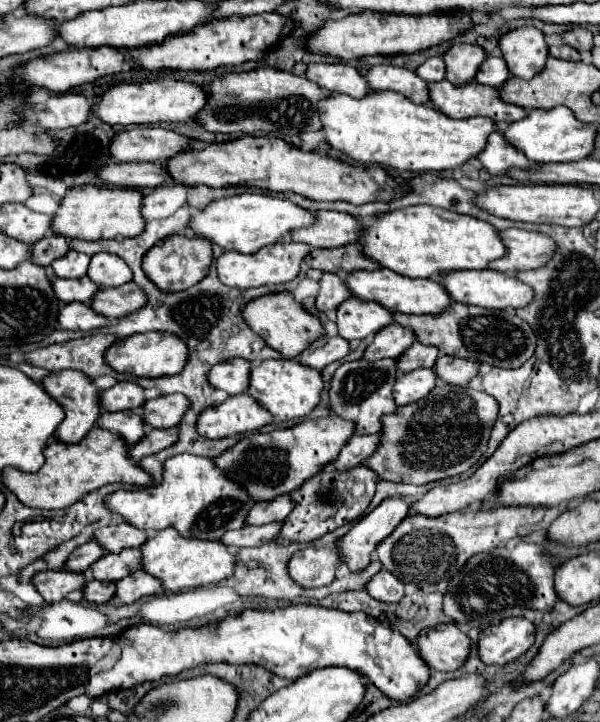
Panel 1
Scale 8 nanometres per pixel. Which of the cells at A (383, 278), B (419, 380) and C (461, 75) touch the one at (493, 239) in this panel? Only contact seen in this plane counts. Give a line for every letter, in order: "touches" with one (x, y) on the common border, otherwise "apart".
A: touches (409, 276)
B: apart
C: apart

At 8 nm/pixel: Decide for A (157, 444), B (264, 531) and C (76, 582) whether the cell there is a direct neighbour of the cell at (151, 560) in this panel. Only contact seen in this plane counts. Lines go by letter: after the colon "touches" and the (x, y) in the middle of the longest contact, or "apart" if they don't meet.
A: apart
B: touches (227, 545)
C: apart

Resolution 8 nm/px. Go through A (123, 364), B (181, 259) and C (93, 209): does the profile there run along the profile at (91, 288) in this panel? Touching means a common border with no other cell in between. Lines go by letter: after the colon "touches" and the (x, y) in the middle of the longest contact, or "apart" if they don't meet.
A: apart
B: apart
C: apart

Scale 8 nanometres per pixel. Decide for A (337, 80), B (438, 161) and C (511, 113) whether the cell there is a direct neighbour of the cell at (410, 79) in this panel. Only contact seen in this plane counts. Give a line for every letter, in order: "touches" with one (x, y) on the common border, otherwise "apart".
A: touches (368, 82)
B: touches (403, 96)
C: touches (429, 94)

